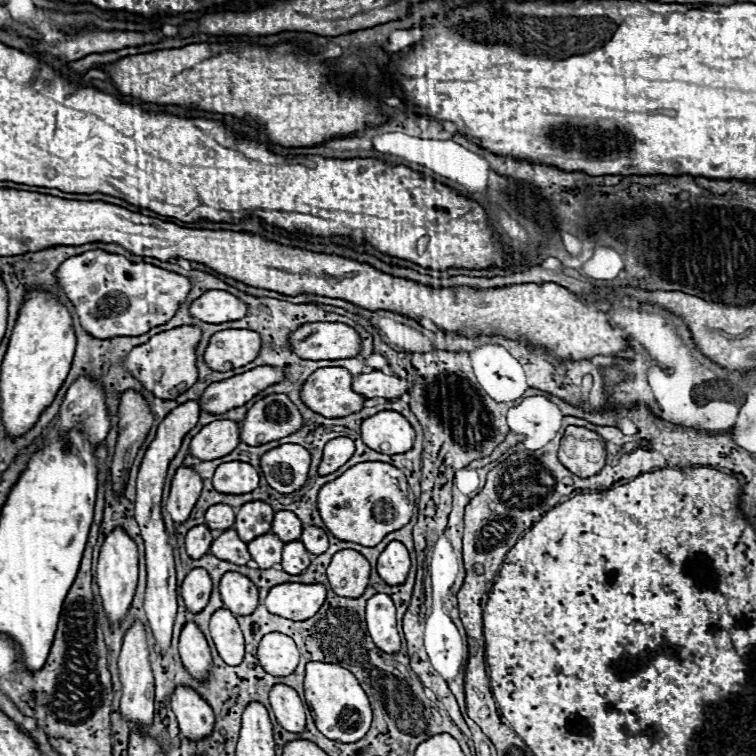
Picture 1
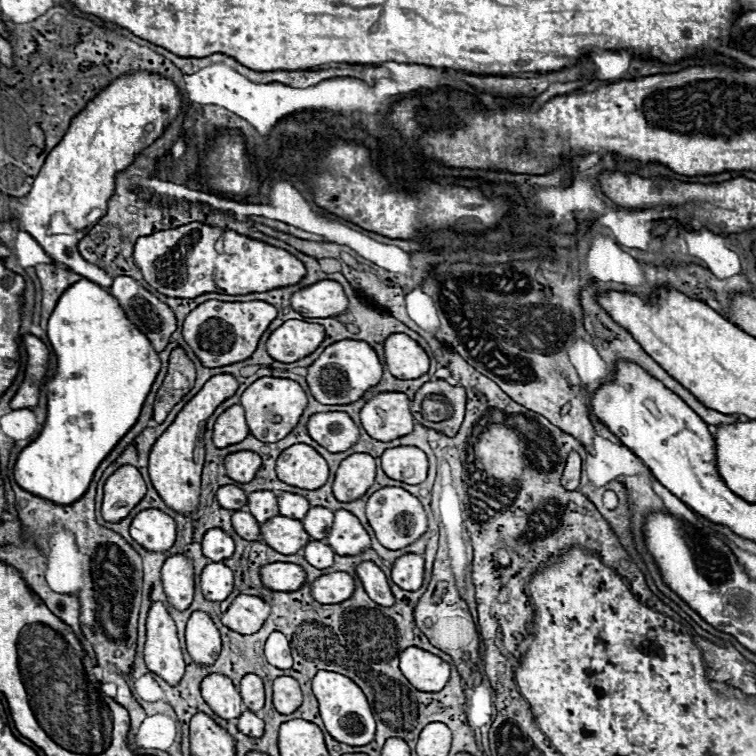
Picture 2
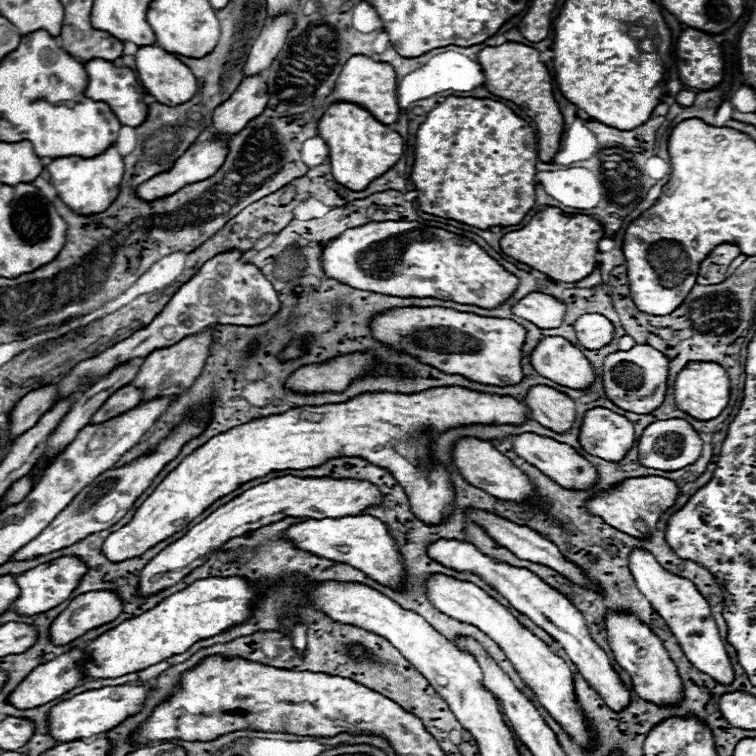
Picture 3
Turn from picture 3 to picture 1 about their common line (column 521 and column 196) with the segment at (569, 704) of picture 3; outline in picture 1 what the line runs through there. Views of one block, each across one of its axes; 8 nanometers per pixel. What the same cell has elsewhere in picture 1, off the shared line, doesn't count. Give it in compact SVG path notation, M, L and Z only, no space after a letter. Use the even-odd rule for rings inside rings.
M186 622L180 634L180 658L188 672L196 678L206 678L212 668L210 646L202 630L194 622Z

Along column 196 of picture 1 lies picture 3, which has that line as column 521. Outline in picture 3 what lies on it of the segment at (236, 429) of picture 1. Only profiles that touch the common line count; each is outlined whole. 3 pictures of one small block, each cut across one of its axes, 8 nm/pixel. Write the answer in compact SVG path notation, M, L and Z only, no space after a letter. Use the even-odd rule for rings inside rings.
M524 432L518 436L510 436L508 438L512 442L512 450L526 462L530 462L532 466L540 468L540 472L544 472L550 480L556 480L560 486L564 488L576 488L576 490L588 490L594 482L596 482L596 470L594 466L582 458L574 448L570 448L568 444L560 444L552 438L544 438L532 432Z

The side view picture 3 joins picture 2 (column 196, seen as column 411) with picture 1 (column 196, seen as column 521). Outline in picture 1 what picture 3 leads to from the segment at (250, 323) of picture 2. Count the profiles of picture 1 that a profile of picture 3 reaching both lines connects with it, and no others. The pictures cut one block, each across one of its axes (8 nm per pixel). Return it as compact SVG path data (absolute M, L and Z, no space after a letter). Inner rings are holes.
M178 326L178 328L172 328L172 330L160 332L160 334L152 336L146 344L136 346L126 356L126 368L156 398L174 400L198 382L198 366L196 366L198 354L196 354L196 348L198 348L200 336L202 336L202 330L198 326Z

